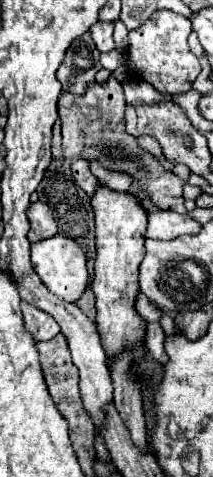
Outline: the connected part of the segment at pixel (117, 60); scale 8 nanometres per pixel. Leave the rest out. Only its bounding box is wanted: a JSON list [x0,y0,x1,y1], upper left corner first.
[100,49,123,71]

